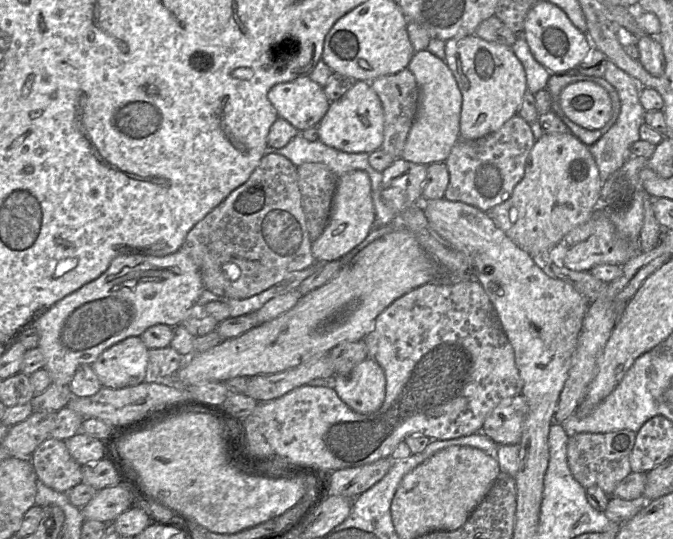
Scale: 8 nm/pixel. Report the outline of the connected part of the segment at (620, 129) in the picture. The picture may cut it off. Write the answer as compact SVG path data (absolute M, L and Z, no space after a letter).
M608 60L606 71L603 76L618 92L621 102L621 110L616 123L596 143L588 146L599 169L600 178L604 183L611 174L621 169L626 161L632 156L631 146L640 139L640 127L645 123L645 109L640 102L639 83Z

